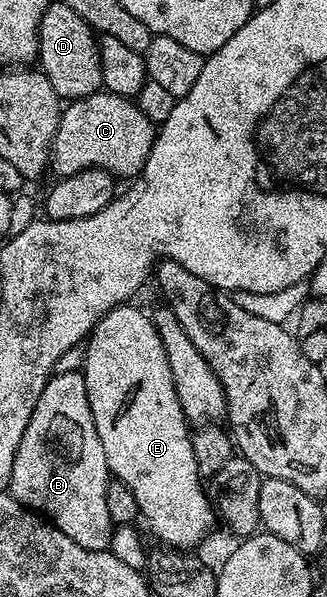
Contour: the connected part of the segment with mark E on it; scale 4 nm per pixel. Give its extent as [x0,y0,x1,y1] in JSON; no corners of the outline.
[81,304,217,548]

